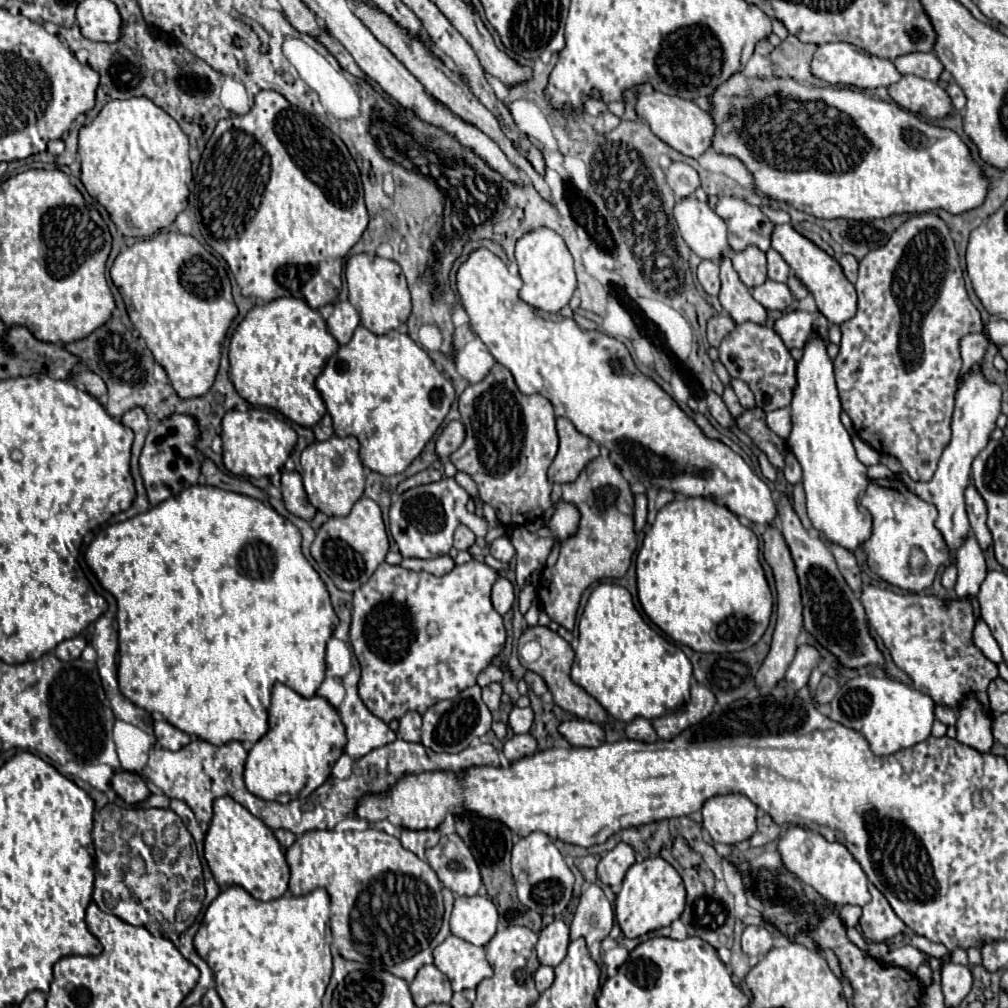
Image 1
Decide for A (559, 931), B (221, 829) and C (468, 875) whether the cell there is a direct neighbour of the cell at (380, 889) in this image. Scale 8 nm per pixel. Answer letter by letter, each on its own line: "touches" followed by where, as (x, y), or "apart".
A: apart
B: touches (289, 869)
C: touches (434, 872)

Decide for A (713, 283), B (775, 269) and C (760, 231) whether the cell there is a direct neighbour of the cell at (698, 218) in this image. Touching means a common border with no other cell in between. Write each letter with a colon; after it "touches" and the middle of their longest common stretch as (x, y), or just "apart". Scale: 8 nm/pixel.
A: touches (710, 260)
B: apart
C: touches (726, 227)

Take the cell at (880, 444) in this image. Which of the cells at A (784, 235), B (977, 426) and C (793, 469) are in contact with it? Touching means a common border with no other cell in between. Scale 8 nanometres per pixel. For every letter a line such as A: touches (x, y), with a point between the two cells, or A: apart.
A: touches (856, 307)
B: touches (942, 450)
C: apart

